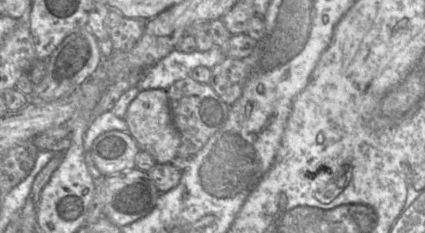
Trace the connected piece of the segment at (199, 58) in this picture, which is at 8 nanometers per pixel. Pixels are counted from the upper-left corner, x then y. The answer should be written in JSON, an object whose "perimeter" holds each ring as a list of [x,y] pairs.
{"perimeter":[[[216,45],[204,52],[183,53],[174,49],[166,57],[148,68],[136,86],[140,91],[168,90],[176,81],[188,77],[195,67],[205,66],[211,69],[224,61],[225,58],[221,48]]]}

